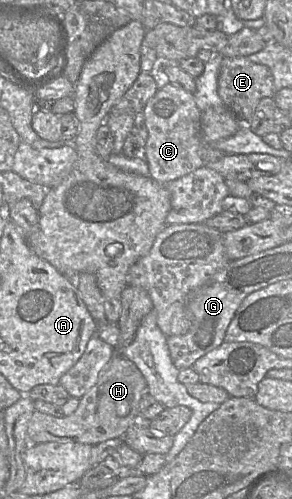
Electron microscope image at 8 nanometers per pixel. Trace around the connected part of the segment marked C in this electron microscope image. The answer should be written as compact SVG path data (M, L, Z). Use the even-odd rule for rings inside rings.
M168 83L157 90L144 107L145 125L148 131L144 148L150 177L160 184L181 178L205 165L199 156L202 146L200 111L193 94Z

